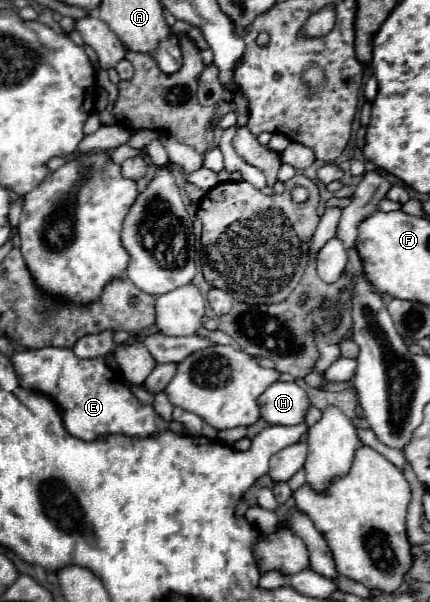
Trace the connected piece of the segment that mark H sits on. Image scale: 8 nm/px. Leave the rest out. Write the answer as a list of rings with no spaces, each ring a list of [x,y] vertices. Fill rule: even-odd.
[[[272,383],[260,397],[260,417],[270,425],[296,425],[310,407],[306,393],[292,383]]]

